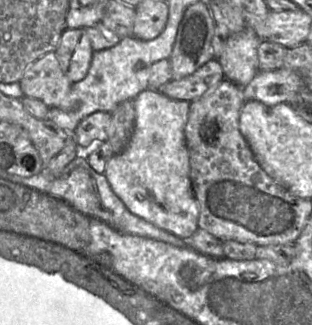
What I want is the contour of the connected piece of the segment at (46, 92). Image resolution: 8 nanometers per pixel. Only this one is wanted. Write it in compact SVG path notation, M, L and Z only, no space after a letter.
M54 52L30 63L19 81L24 96L38 99L50 108L73 111L79 102L71 93L71 82L63 73Z

